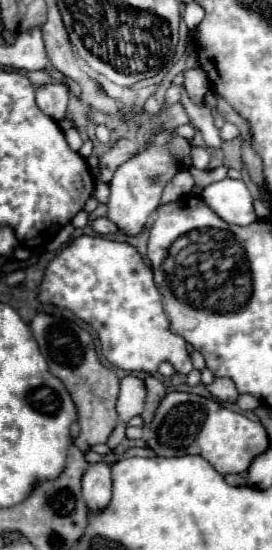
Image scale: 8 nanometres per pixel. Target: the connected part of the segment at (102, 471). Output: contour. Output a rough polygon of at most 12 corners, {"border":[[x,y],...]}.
{"border":[[91,463],[83,495],[91,513],[111,501],[111,467]]}

